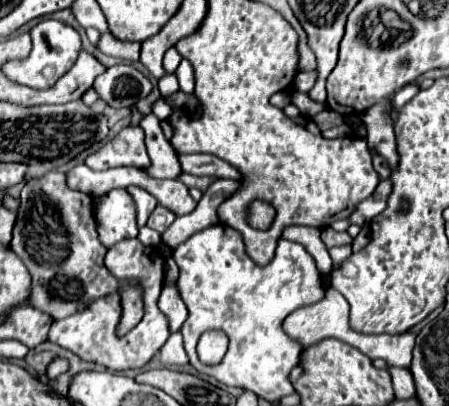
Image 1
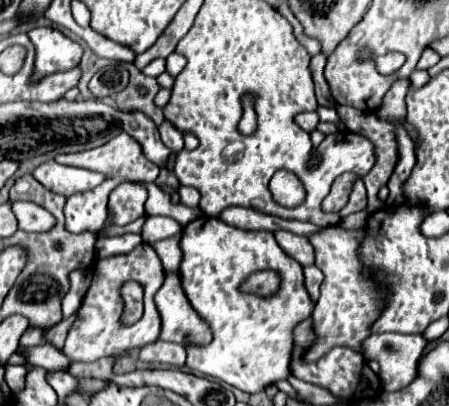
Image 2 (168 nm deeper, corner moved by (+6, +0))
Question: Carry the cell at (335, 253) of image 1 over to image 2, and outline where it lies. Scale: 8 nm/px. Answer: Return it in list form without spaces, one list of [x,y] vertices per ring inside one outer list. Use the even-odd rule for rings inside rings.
[[[329,226],[309,238],[315,248],[315,266],[323,270],[325,280],[321,284],[321,296],[311,314],[319,340],[305,352],[305,360],[317,360],[337,344],[359,350],[361,342],[369,336],[369,324],[379,316],[379,308],[383,304],[385,294],[381,294],[369,272],[357,260],[357,248],[363,236],[363,230],[353,232],[343,230],[341,226]]]

